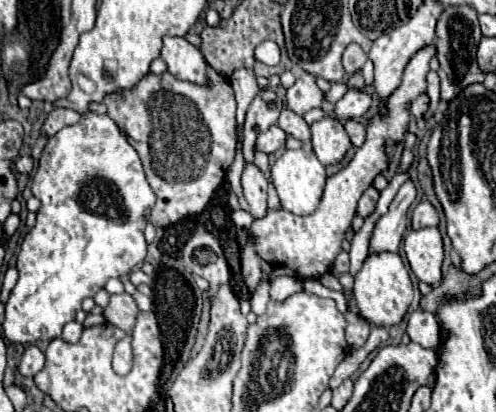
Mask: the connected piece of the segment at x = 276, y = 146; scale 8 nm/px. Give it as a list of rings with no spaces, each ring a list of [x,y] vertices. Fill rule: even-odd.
[[[271,126],[269,130],[261,132],[255,140],[255,148],[259,152],[265,152],[265,154],[273,154],[277,150],[281,150],[285,146],[285,138],[287,134],[279,128],[279,126]]]

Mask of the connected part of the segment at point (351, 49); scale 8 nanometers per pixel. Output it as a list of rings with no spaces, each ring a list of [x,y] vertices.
[[[349,44],[345,48],[345,52],[343,52],[343,68],[345,68],[347,74],[359,72],[363,68],[365,60],[367,60],[367,54],[357,44]]]

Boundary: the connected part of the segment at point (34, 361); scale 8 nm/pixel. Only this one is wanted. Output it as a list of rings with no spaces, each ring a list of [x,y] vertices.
[[[37,346],[25,348],[21,362],[19,362],[19,372],[21,376],[35,376],[41,368],[45,366],[45,356]]]

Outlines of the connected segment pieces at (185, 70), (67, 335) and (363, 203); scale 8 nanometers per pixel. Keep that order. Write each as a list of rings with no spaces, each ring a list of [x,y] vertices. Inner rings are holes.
[[[165,36],[161,58],[175,78],[191,80],[195,84],[207,84],[207,62],[199,48],[189,44],[185,38]]]
[[[67,322],[65,328],[63,328],[61,338],[63,338],[65,342],[77,342],[77,340],[81,338],[81,330],[83,330],[83,326],[81,326],[79,322]]]
[[[369,186],[369,190],[365,190],[365,194],[363,194],[361,200],[359,200],[357,214],[361,214],[361,216],[369,216],[369,214],[375,210],[377,198],[379,198],[379,192],[377,192],[373,186]]]

